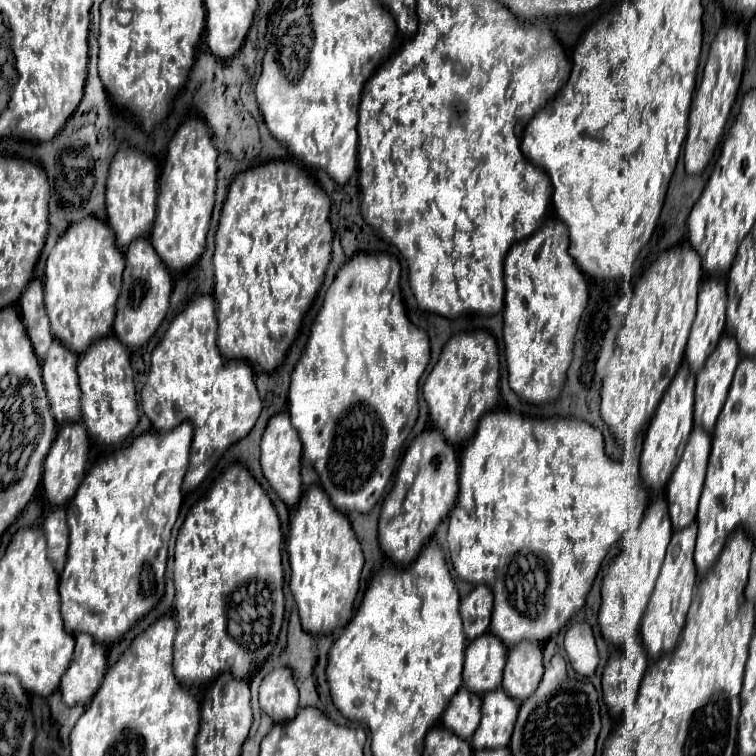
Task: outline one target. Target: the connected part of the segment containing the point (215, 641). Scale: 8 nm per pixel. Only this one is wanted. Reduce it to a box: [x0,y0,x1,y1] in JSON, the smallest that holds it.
[174,461,284,685]

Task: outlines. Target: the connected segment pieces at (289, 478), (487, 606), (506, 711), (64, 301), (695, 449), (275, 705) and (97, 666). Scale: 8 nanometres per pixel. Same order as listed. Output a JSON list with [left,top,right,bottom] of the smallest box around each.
[[260,411,302,505],[460,585,492,641],[472,687,518,749],[44,217,124,353],[666,427,710,529],[260,667,298,723],[60,635,106,707]]

